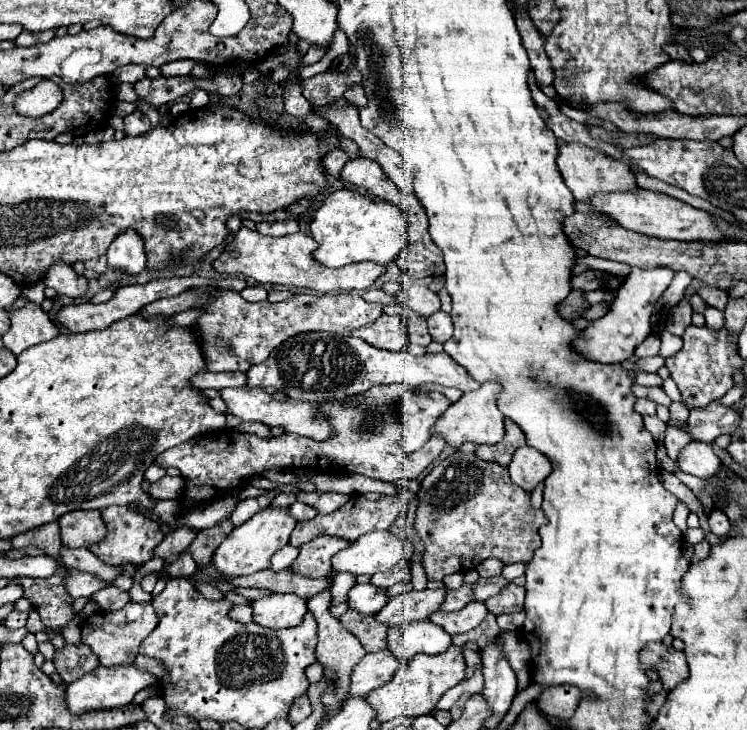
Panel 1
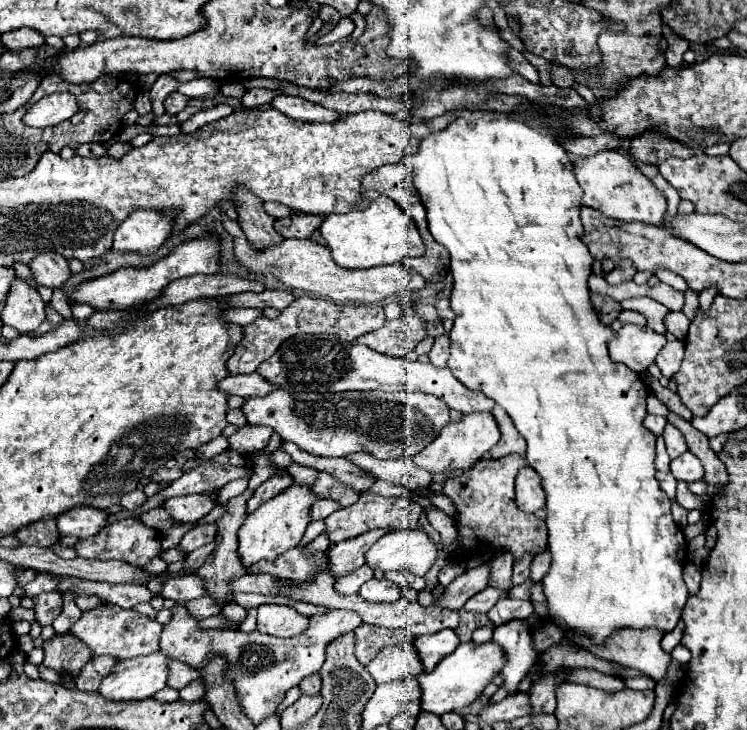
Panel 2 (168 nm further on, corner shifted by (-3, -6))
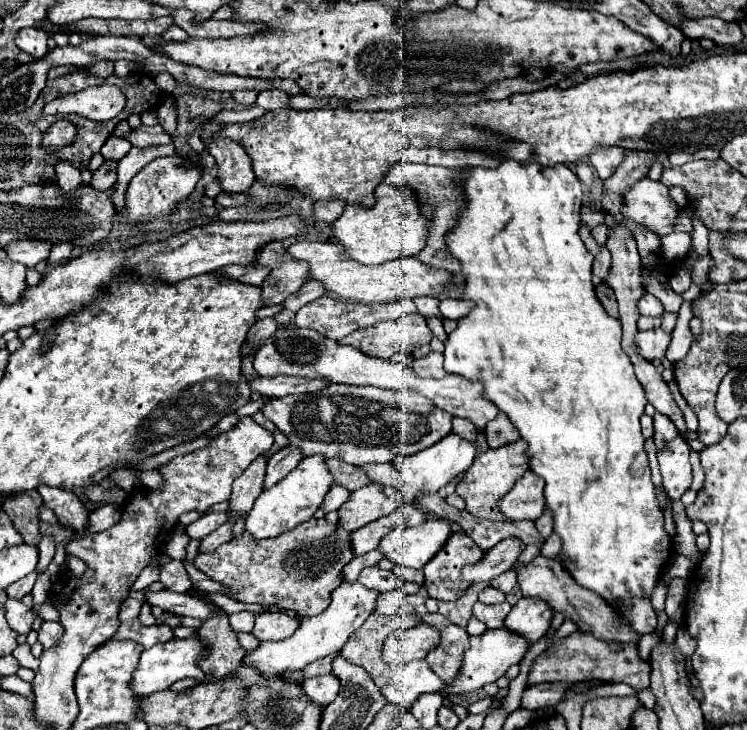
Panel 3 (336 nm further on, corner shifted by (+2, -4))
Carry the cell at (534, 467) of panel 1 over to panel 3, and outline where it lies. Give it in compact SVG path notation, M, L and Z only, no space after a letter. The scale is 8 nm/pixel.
M528 470L498 502L500 512L508 520L536 520L542 516L544 506L544 480L532 470Z

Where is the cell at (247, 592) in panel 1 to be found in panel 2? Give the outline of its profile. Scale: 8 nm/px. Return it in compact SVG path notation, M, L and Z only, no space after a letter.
M210 596L185 602L184 606L189 610L189 613L199 621L209 616L217 615L221 611L220 603Z

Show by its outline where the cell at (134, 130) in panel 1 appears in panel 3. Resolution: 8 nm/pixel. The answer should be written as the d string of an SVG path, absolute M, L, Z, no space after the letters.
M104 162L94 174L92 174L92 188L98 192L106 192L116 182L116 166L118 162Z

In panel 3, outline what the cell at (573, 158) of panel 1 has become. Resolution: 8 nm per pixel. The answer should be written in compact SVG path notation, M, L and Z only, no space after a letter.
M642 178L624 194L622 214L634 222L646 226L658 236L674 232L676 218L680 216L680 206L668 194L668 188L650 178Z

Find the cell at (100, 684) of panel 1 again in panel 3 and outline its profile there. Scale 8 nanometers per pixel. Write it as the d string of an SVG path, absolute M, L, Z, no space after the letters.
M192 634L190 638L186 640L170 640L170 642L164 642L160 646L152 646L148 650L142 652L140 656L140 666L134 674L134 682L132 682L132 688L136 688L136 694L140 696L146 696L146 694L154 694L154 692L160 692L160 690L168 690L176 680L182 680L182 678L196 678L196 680L204 680L204 674L202 674L202 668L200 668L200 662L208 656L208 648L206 644L198 638L198 634Z

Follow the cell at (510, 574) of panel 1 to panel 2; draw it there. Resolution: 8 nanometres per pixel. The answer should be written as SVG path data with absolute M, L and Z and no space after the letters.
M543 552L541 556L535 556L533 562L531 562L531 568L529 568L529 580L531 582L537 582L541 580L541 576L549 570L549 552Z

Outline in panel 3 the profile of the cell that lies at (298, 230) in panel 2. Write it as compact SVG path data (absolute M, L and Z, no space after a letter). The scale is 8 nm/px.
M318 200L314 204L314 216L322 222L334 222L344 212L346 202L342 200Z

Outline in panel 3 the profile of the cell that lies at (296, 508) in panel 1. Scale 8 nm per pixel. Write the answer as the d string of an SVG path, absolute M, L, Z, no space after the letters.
M334 484L332 488L330 488L330 492L328 492L328 496L324 498L324 502L322 502L322 510L324 512L330 512L330 510L338 510L346 500L350 498L350 492L348 492L348 488L344 488L344 486L338 486L338 484Z

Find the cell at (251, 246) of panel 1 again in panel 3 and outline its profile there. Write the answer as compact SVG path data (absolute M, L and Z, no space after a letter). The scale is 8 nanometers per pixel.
M296 242L288 248L288 254L296 260L306 260L312 266L312 280L324 282L326 290L332 294L342 296L344 300L358 300L362 304L382 304L390 300L400 300L400 298L418 298L418 296L432 296L436 298L452 280L450 270L440 270L440 268L430 268L418 258L400 258L392 262L384 262L379 265L364 265L352 258L344 256L342 244L334 242Z

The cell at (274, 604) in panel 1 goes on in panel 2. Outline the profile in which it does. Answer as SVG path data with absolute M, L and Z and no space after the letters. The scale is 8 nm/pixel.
M261 604L257 608L257 630L263 634L291 638L301 634L309 624L309 618L283 604Z

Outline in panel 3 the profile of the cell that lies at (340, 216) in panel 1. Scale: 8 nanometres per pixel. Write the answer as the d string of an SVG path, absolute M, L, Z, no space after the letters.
M380 184L376 188L374 208L366 208L362 204L348 204L344 214L332 226L338 242L344 244L346 256L354 258L360 264L384 264L396 258L418 256L420 250L426 246L428 224L430 220L422 212L422 206L412 190Z

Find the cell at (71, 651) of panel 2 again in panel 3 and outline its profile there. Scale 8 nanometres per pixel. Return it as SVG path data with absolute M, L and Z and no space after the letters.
M42 622L38 630L38 642L46 648L52 648L62 638L62 624L60 622Z

